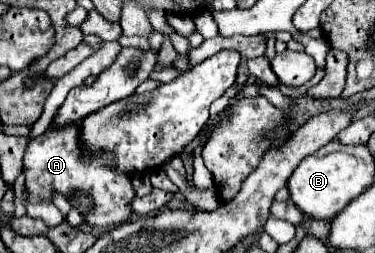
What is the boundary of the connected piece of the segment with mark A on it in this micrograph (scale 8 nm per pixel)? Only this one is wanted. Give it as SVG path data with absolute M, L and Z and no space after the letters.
M77 124L65 126L59 130L47 130L27 144L23 158L23 174L27 180L27 188L37 196L47 196L51 200L51 192L57 190L69 198L69 190L73 188L89 192L93 196L93 210L85 212L85 220L93 226L113 228L123 224L131 216L129 202L136 196L129 176L121 176L109 168L113 164L113 156L103 156L93 164L81 164L79 160L79 144L77 144Z

